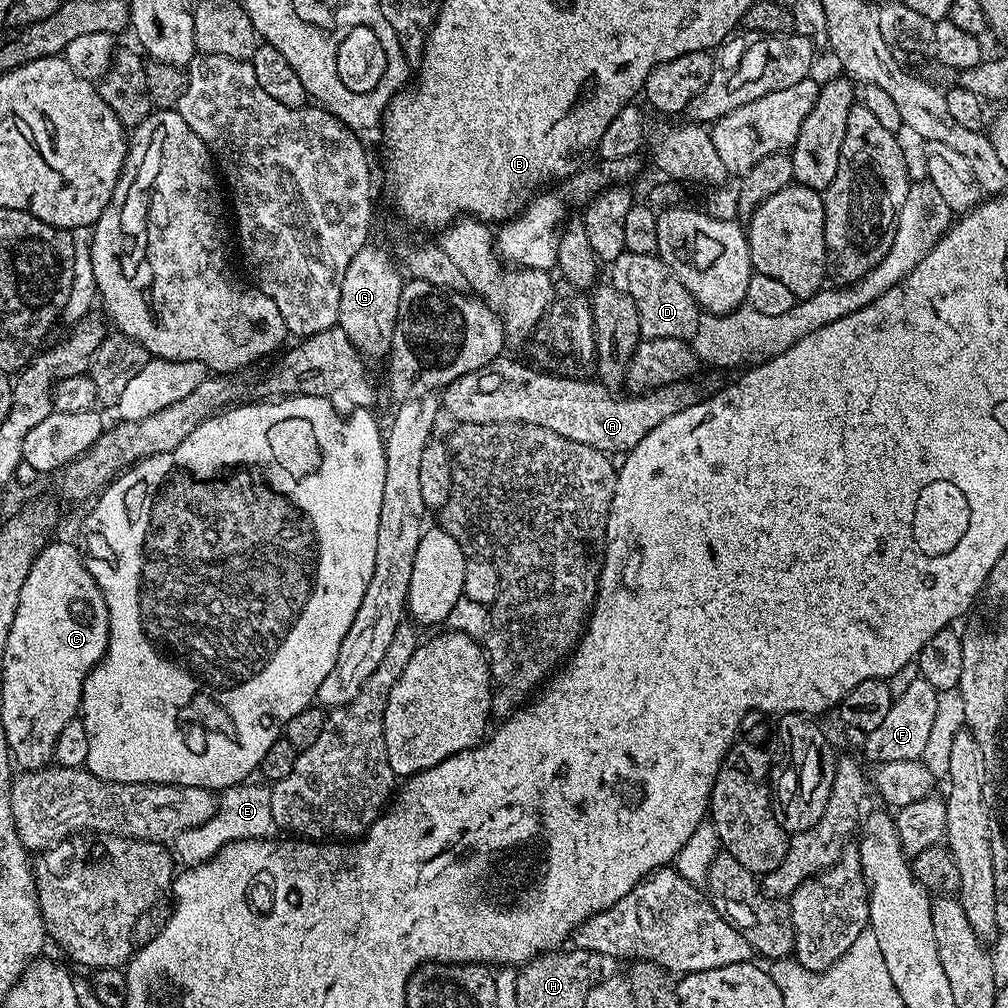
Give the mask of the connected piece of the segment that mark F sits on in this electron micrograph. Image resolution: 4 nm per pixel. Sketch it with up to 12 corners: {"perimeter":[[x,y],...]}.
{"perimeter":[[910,682],[863,737],[876,764],[921,759],[941,693]]}

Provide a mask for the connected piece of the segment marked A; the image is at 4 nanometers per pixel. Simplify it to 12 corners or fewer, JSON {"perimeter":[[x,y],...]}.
{"perimeter":[[501,354],[454,378],[461,424],[533,424],[627,454],[706,392],[625,395]]}

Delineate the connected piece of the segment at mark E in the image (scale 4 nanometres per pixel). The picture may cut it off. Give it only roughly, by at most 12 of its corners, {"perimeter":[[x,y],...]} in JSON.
{"perimeter":[[271,787],[219,793],[216,813],[174,841],[181,865],[211,860],[233,840],[269,835]]}

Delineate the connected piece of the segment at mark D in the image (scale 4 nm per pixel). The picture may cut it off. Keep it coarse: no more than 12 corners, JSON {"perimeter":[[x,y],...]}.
{"perimeter":[[623,252],[610,282],[641,337],[691,341],[702,309],[659,255]]}

